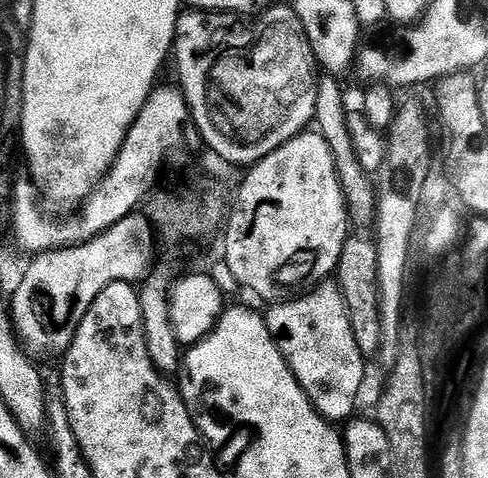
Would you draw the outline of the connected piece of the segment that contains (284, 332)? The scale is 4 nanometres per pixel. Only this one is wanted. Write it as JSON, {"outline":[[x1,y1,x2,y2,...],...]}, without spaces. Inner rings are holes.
{"outline":[[320,286,314,292,307,293,293,300,276,303,265,312,267,329,281,350,285,362,291,367,292,374,302,386,315,411,328,422,343,420,347,422,356,415,355,403,359,400,359,391,363,388,363,363,365,357,357,346,357,338,353,338,353,326,349,326,349,314,345,306,345,298,338,287]]}

